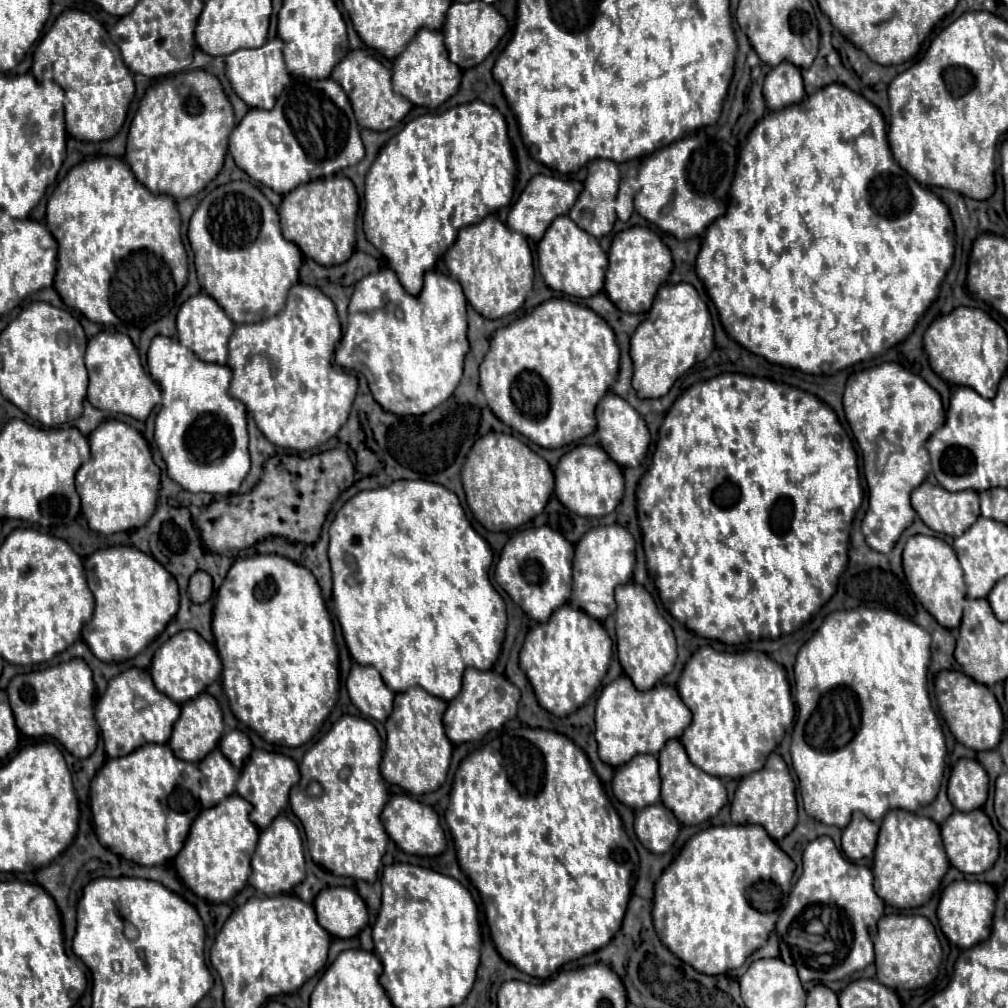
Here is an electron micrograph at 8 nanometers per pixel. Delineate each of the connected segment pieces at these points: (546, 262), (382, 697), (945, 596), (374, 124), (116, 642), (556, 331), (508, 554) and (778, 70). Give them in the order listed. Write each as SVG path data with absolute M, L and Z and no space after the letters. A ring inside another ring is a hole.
M561 215L551 223L545 237L539 241L537 257L539 257L541 277L553 291L561 291L565 295L581 299L603 291L607 255L601 249L599 241L593 235L587 235L587 231L579 229L567 215Z
M355 663L347 677L347 691L351 703L367 717L383 723L391 715L395 693L383 683L375 667Z
M915 535L907 541L903 549L903 569L911 591L923 603L923 607L937 619L937 623L949 631L959 629L967 591L963 581L963 569L959 567L953 547L939 537Z
M365 49L351 51L335 67L335 71L331 73L331 79L335 79L347 93L359 127L365 127L371 131L387 131L387 129L395 127L411 109L411 103L391 89L389 69L385 65L381 65L375 57L371 57Z
M125 545L95 551L84 560L89 589L95 597L95 615L82 630L82 639L93 655L107 663L133 659L141 653L175 617L179 591L171 573L153 557Z
M549 299L525 317L495 331L491 337L491 349L479 371L479 387L485 393L487 405L507 427L525 435L539 447L559 449L595 431L595 405L617 377L619 345L613 329L589 307L581 307L567 299Z
M531 527L519 531L501 551L495 567L495 581L507 591L531 619L545 623L555 609L565 605L571 595L571 559L573 547L551 527Z
M781 63L773 67L763 83L763 97L769 111L779 111L783 107L801 103L805 95L801 71L791 63Z

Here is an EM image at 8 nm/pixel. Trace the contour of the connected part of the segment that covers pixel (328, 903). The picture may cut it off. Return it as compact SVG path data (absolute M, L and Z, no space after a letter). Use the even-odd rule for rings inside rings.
M327 887L317 895L313 907L319 925L333 937L357 937L367 925L367 905L353 889Z

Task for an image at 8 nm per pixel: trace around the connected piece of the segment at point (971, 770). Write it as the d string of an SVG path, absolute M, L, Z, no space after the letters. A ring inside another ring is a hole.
M959 759L949 777L947 795L957 811L981 809L987 801L989 777L975 759Z

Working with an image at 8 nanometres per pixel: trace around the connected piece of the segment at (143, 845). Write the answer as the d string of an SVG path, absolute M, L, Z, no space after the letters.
M145 743L125 757L109 759L91 781L91 813L99 843L143 867L171 861L201 811L197 783L197 765L177 759L169 745Z

